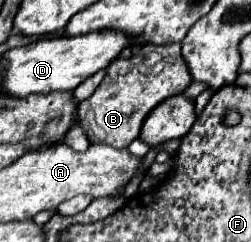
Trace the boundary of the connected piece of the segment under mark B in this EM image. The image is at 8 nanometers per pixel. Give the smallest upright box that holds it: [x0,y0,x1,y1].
[78,43,192,149]

